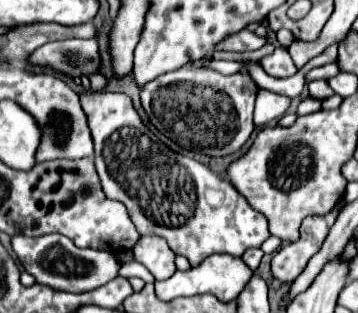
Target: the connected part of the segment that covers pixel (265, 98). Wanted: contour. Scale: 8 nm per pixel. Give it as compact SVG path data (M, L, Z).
M260 90L258 98L256 98L256 110L254 110L254 124L256 126L264 126L270 124L272 120L278 120L284 116L284 112L290 106L290 98L268 92L268 90Z

